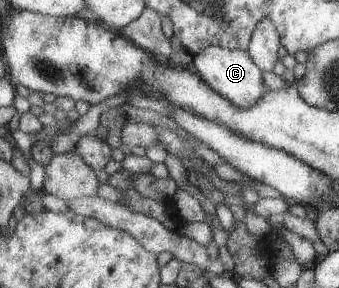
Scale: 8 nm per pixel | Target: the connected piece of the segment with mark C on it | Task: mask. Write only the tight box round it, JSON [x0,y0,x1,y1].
[193,46,270,110]

